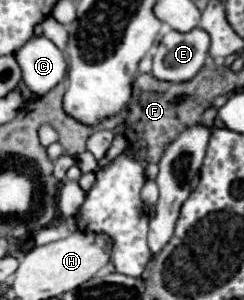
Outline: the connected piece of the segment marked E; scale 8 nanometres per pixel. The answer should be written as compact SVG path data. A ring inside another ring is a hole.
M200 27L188 33L168 31L160 39L158 51L162 51L162 55L154 53L152 75L160 81L186 83L204 67L208 59L208 47L208 33Z

